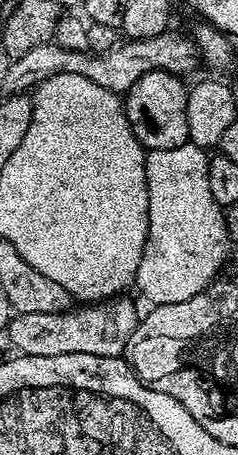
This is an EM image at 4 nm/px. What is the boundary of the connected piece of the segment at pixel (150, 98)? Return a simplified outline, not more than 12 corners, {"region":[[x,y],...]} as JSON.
{"region":[[145,73],[123,112],[147,151],[189,142],[188,84]]}

